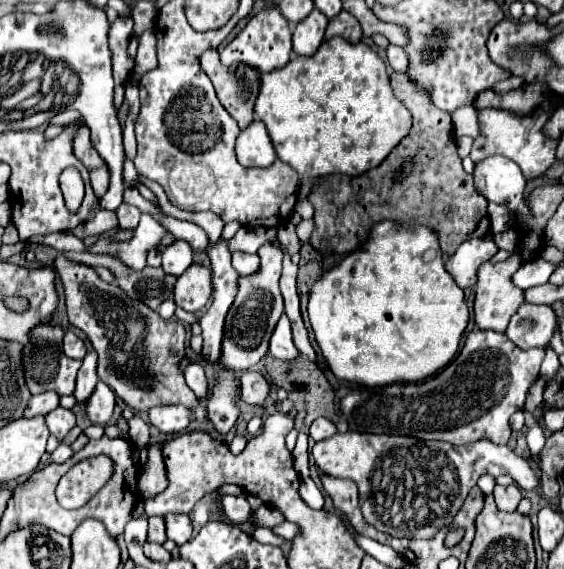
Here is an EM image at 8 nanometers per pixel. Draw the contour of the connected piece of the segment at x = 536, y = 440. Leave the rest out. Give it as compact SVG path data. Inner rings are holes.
M523 410L523 413L525 416L525 425L529 427L529 433L527 433L527 445L529 445L529 449L531 449L535 467L539 467L537 455L541 453L541 449L543 449L543 445L545 445L545 437L543 437L543 431L541 431L541 427L537 425L532 414L526 410Z

